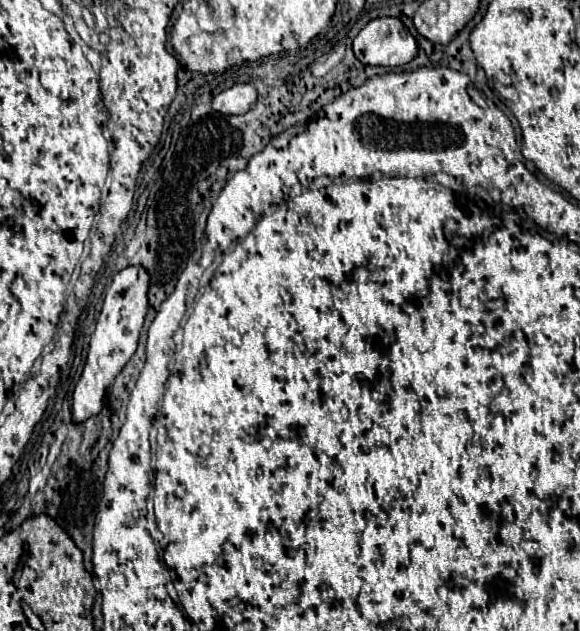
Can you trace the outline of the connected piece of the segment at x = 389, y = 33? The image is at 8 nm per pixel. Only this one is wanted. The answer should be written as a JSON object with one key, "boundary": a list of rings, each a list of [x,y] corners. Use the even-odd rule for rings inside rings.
{"boundary":[[[376,18],[354,38],[354,54],[370,66],[404,66],[418,54],[414,36],[398,18]]]}

